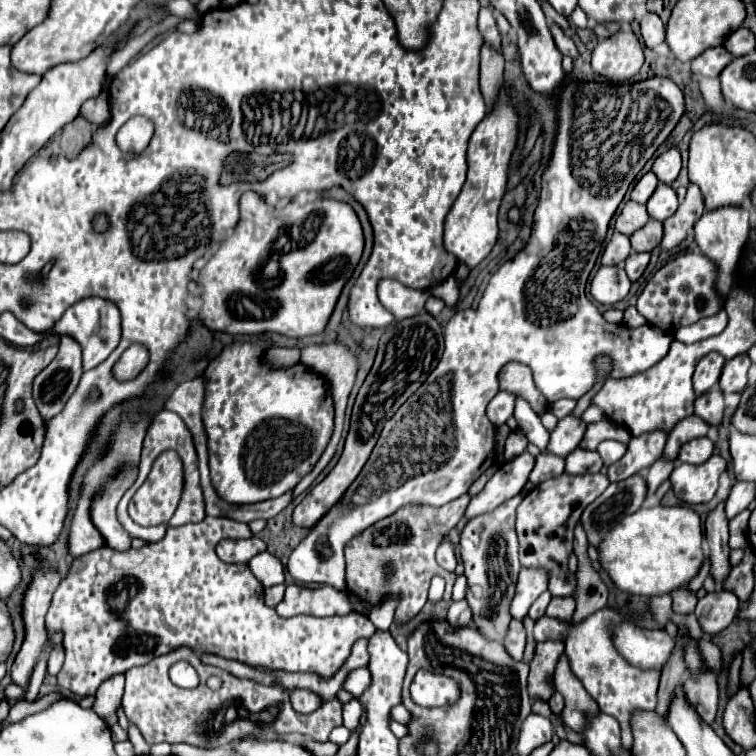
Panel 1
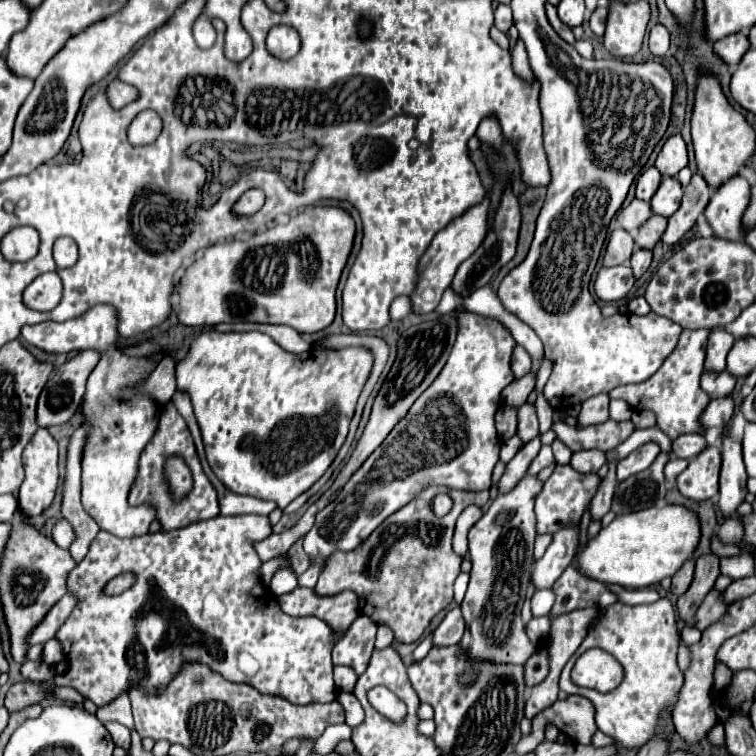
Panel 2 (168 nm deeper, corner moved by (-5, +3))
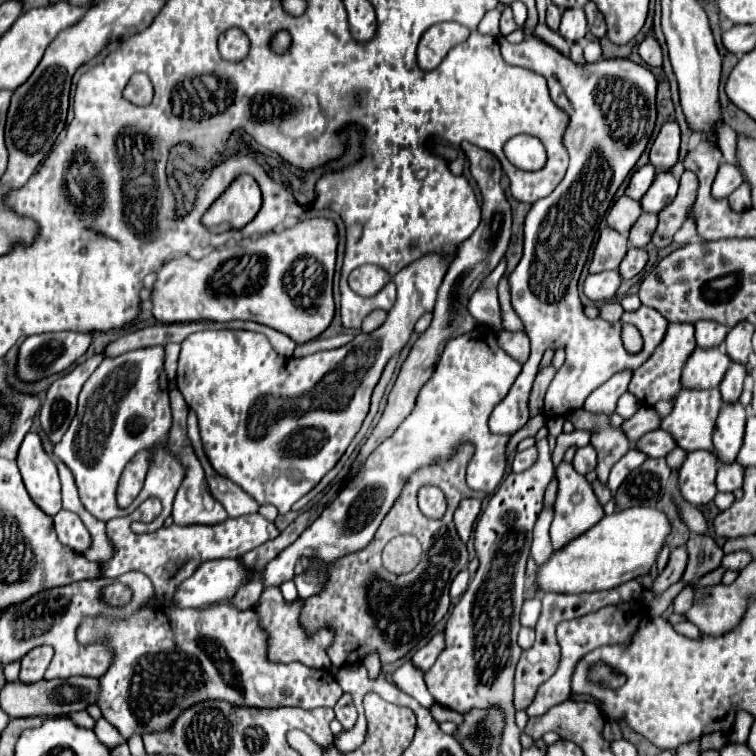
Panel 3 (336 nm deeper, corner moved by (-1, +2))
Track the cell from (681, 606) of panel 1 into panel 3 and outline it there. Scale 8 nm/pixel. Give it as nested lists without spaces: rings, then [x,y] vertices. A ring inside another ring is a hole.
[[[679,546],[671,552],[671,560],[669,560],[667,568],[655,578],[653,592],[663,594],[671,584],[675,584],[683,578],[685,568],[687,568],[687,550],[685,550],[685,546]]]

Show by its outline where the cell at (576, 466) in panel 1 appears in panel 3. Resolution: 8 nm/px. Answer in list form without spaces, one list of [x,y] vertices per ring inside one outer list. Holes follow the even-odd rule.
[[[591,444],[589,446],[583,446],[583,448],[579,448],[577,452],[575,452],[575,458],[573,458],[573,468],[579,472],[579,474],[587,474],[587,472],[591,472],[593,468],[595,468],[595,464],[597,464],[597,452],[595,452],[595,448],[591,448]]]

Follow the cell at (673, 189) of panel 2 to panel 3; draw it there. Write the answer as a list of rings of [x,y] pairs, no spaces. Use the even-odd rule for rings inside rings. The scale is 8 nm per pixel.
[[[659,172],[647,194],[641,198],[645,212],[661,212],[677,196],[677,178],[671,172]]]

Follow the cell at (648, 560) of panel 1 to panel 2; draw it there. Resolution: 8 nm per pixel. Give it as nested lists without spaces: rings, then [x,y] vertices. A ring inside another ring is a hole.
[[[655,503],[649,509],[615,517],[577,553],[577,569],[581,575],[599,583],[639,589],[673,577],[685,559],[693,555],[699,543],[699,519],[681,505]]]

